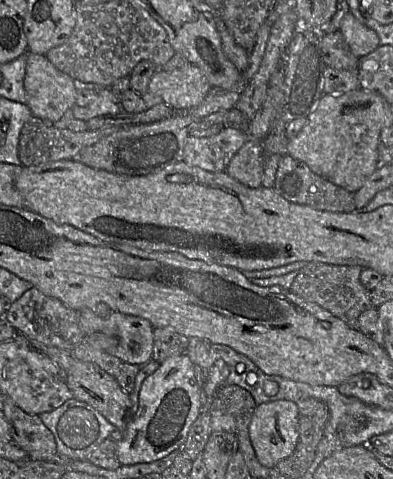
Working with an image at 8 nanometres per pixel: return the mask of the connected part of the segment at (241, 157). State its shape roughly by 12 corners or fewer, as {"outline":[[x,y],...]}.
{"outline":[[249,138],[227,174],[250,188],[262,183],[264,149]]}

